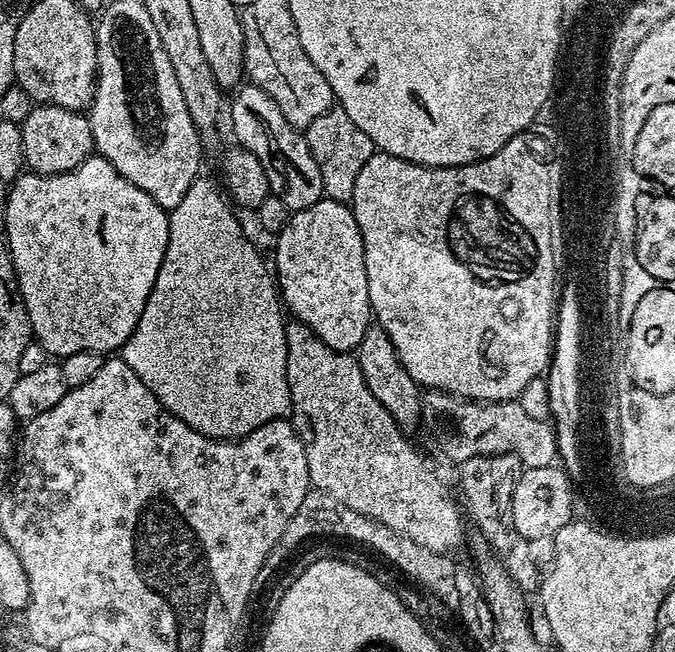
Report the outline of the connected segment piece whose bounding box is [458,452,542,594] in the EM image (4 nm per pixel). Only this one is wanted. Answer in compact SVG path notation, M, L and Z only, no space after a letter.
M509 452L498 454L497 456L470 458L465 464L459 465L458 468L458 472L460 472L460 492L458 488L458 496L462 501L463 507L466 509L467 517L470 520L472 518L473 522L476 523L474 525L475 531L484 535L488 545L492 547L492 553L502 562L506 574L510 574L510 578L514 578L516 585L525 594L532 594L537 591L538 585L541 583L542 568L540 572L539 566L536 565L536 556L532 553L532 548L534 548L533 541L522 538L522 534L518 534L518 530L514 526L514 514L512 513L514 486L516 485L516 479L520 477L521 471L522 465L520 460Z

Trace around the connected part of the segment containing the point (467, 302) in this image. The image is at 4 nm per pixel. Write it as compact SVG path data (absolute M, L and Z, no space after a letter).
M529 130L510 138L502 150L490 154L490 158L449 168L427 168L409 160L392 156L388 152L373 151L370 162L362 166L354 182L354 194L350 207L362 234L366 282L370 290L370 306L375 323L385 331L397 351L407 374L424 390L449 392L461 400L499 402L516 400L530 378L541 375L553 358L554 321L557 319L558 280L556 284L556 255L554 225L556 223L556 185L554 174L548 165L548 155L542 151L548 147L543 135Z

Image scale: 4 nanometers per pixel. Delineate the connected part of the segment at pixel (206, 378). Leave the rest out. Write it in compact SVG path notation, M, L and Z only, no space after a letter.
M198 178L194 182L190 182L190 190L186 190L186 198L182 198L182 202L178 202L178 206L168 212L168 241L166 242L166 254L162 258L162 266L158 270L158 278L154 278L154 286L150 290L150 298L146 302L146 306L142 310L142 314L138 318L138 322L130 334L130 338L124 344L122 349L122 358L126 362L126 366L130 366L134 370L134 374L138 374L138 378L142 378L142 382L146 382L146 386L154 395L156 395L158 402L162 402L162 406L166 410L170 410L170 414L172 416L176 416L182 422L186 422L186 426L190 426L194 430L198 430L203 434L203 436L209 436L211 440L241 440L241 438L248 436L254 430L258 430L258 426L266 426L266 422L283 420L292 411L292 403L290 402L290 386L286 382L286 334L284 333L286 316L282 311L282 301L278 291L278 285L274 279L273 273L270 271L269 265L268 268L264 265L264 260L260 257L259 250L256 249L250 241L248 241L248 236L244 233L244 228L240 225L239 218L235 216L237 213L234 211L233 205L225 199L222 195L221 189L219 187L216 189L210 181L204 179L205 178Z

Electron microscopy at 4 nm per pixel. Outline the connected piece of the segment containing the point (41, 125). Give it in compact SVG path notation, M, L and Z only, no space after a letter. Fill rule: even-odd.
M36 104L19 121L25 165L40 176L57 176L74 170L93 155L96 143L92 121L84 112L66 110L53 104Z

